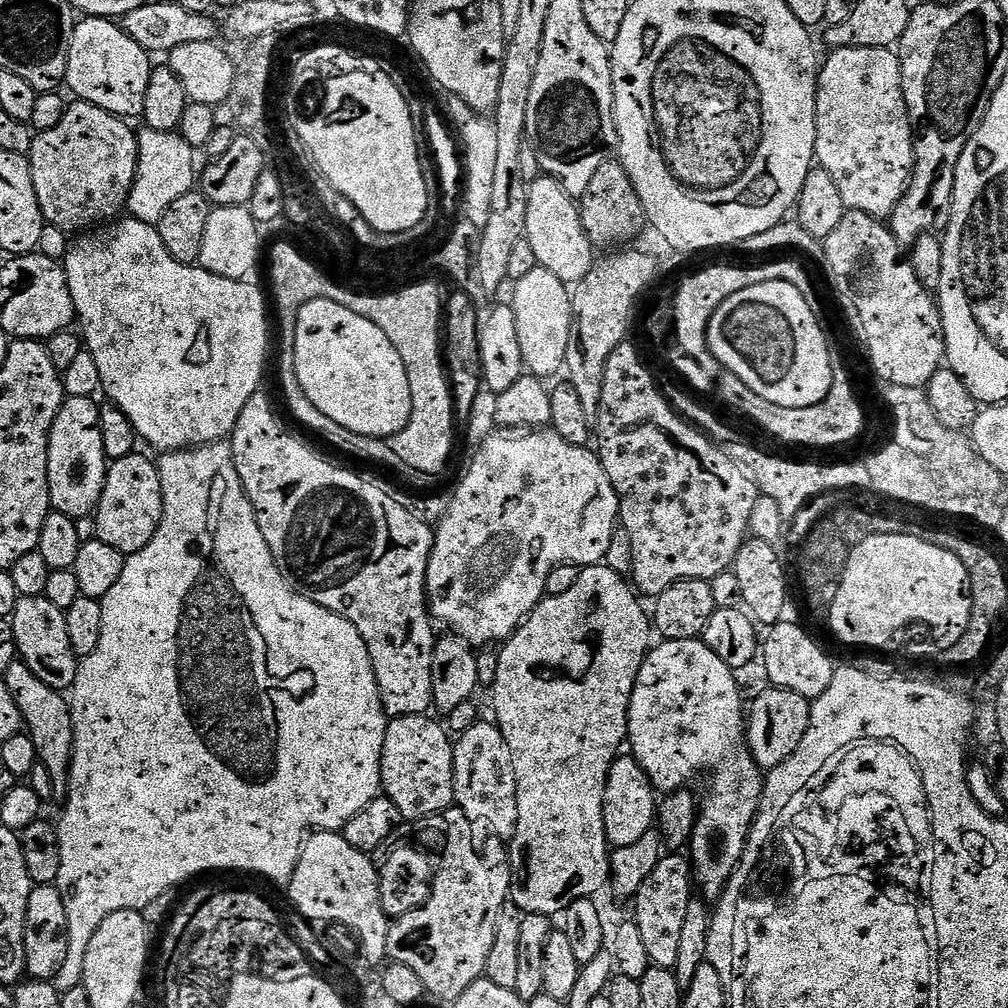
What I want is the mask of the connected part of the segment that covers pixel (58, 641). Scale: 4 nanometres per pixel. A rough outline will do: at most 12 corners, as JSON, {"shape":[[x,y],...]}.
{"shape":[[21,596],[10,619],[22,663],[54,691],[76,681],[65,612]]}

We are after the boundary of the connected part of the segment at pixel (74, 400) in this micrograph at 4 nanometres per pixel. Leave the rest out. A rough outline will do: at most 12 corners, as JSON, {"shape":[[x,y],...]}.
{"shape":[[72,397],[50,422],[48,499],[91,517],[110,461],[101,405]]}

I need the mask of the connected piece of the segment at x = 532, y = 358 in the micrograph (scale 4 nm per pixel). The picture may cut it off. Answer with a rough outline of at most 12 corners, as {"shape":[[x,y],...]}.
{"shape":[[539,266],[510,297],[525,369],[549,378],[572,341],[572,292]]}

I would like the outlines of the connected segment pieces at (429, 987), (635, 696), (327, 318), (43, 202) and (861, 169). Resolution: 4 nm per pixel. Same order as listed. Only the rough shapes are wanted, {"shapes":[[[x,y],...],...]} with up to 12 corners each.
{"shapes":[[[461,808],[425,904],[387,959],[455,1002],[486,973],[510,900],[505,841]],[[703,639],[638,670],[631,755],[657,793],[716,772],[690,845],[716,902],[765,773],[737,673]],[[329,300],[296,316],[298,386],[340,430],[412,417],[394,342]],[[76,102],[32,141],[34,194],[69,234],[117,219],[127,119]],[[890,48],[827,53],[816,158],[844,207],[891,217],[912,119]]]}

